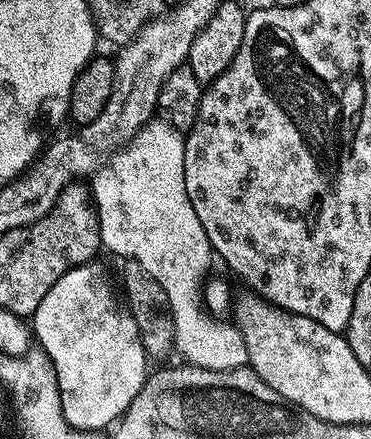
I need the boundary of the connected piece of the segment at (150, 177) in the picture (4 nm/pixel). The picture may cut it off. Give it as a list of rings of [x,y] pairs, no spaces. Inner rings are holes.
[[[152,121],[142,127],[125,147],[116,151],[106,167],[95,172],[89,186],[99,218],[99,242],[106,250],[108,247],[113,254],[120,255],[123,261],[136,263],[150,279],[161,285],[161,289],[165,289],[175,322],[175,346],[190,366],[209,371],[232,371],[248,366],[245,337],[234,322],[216,321],[201,306],[201,282],[208,274],[207,266],[213,260],[213,252],[209,237],[205,237],[205,229],[201,229],[201,221],[197,221],[197,213],[193,213],[193,205],[189,205],[185,193],[183,141],[184,136],[169,124]]]

